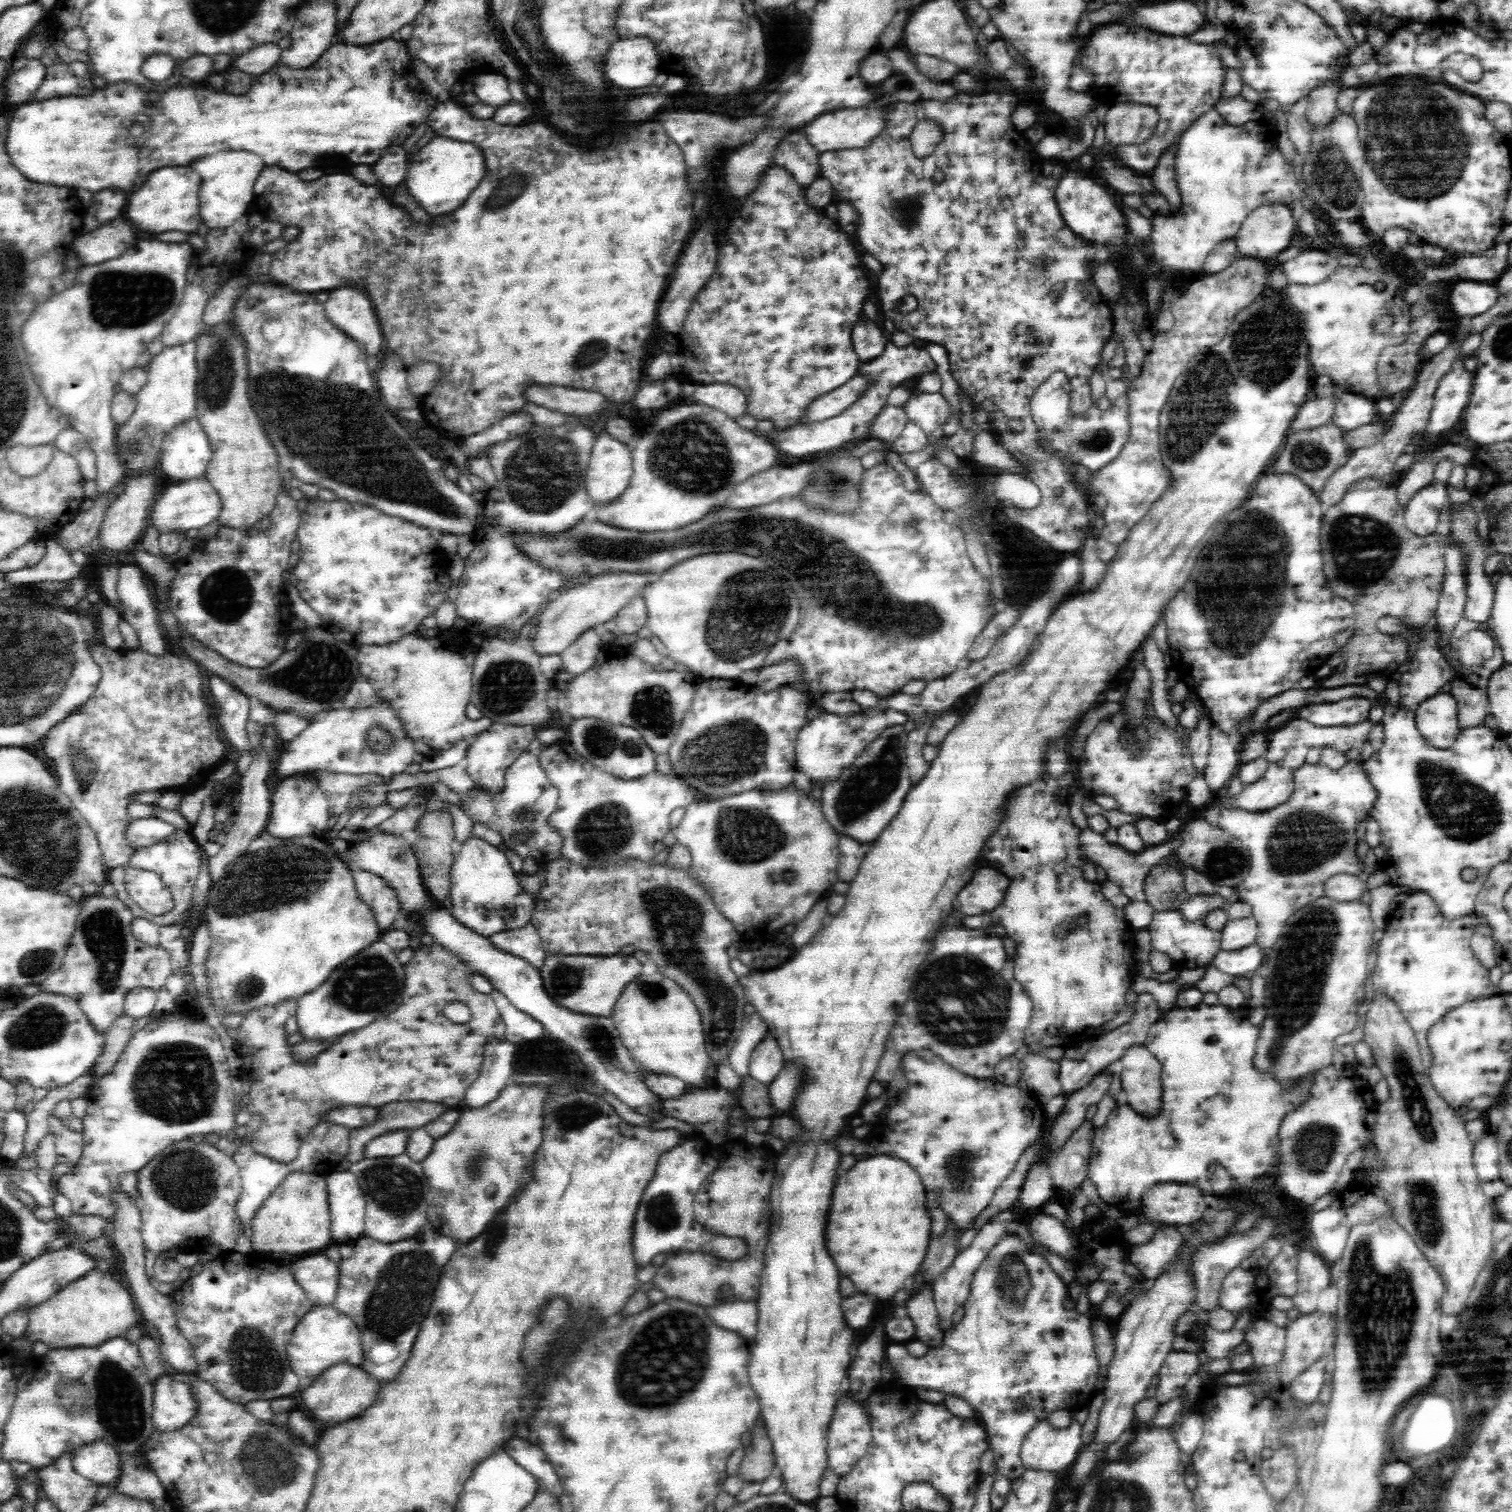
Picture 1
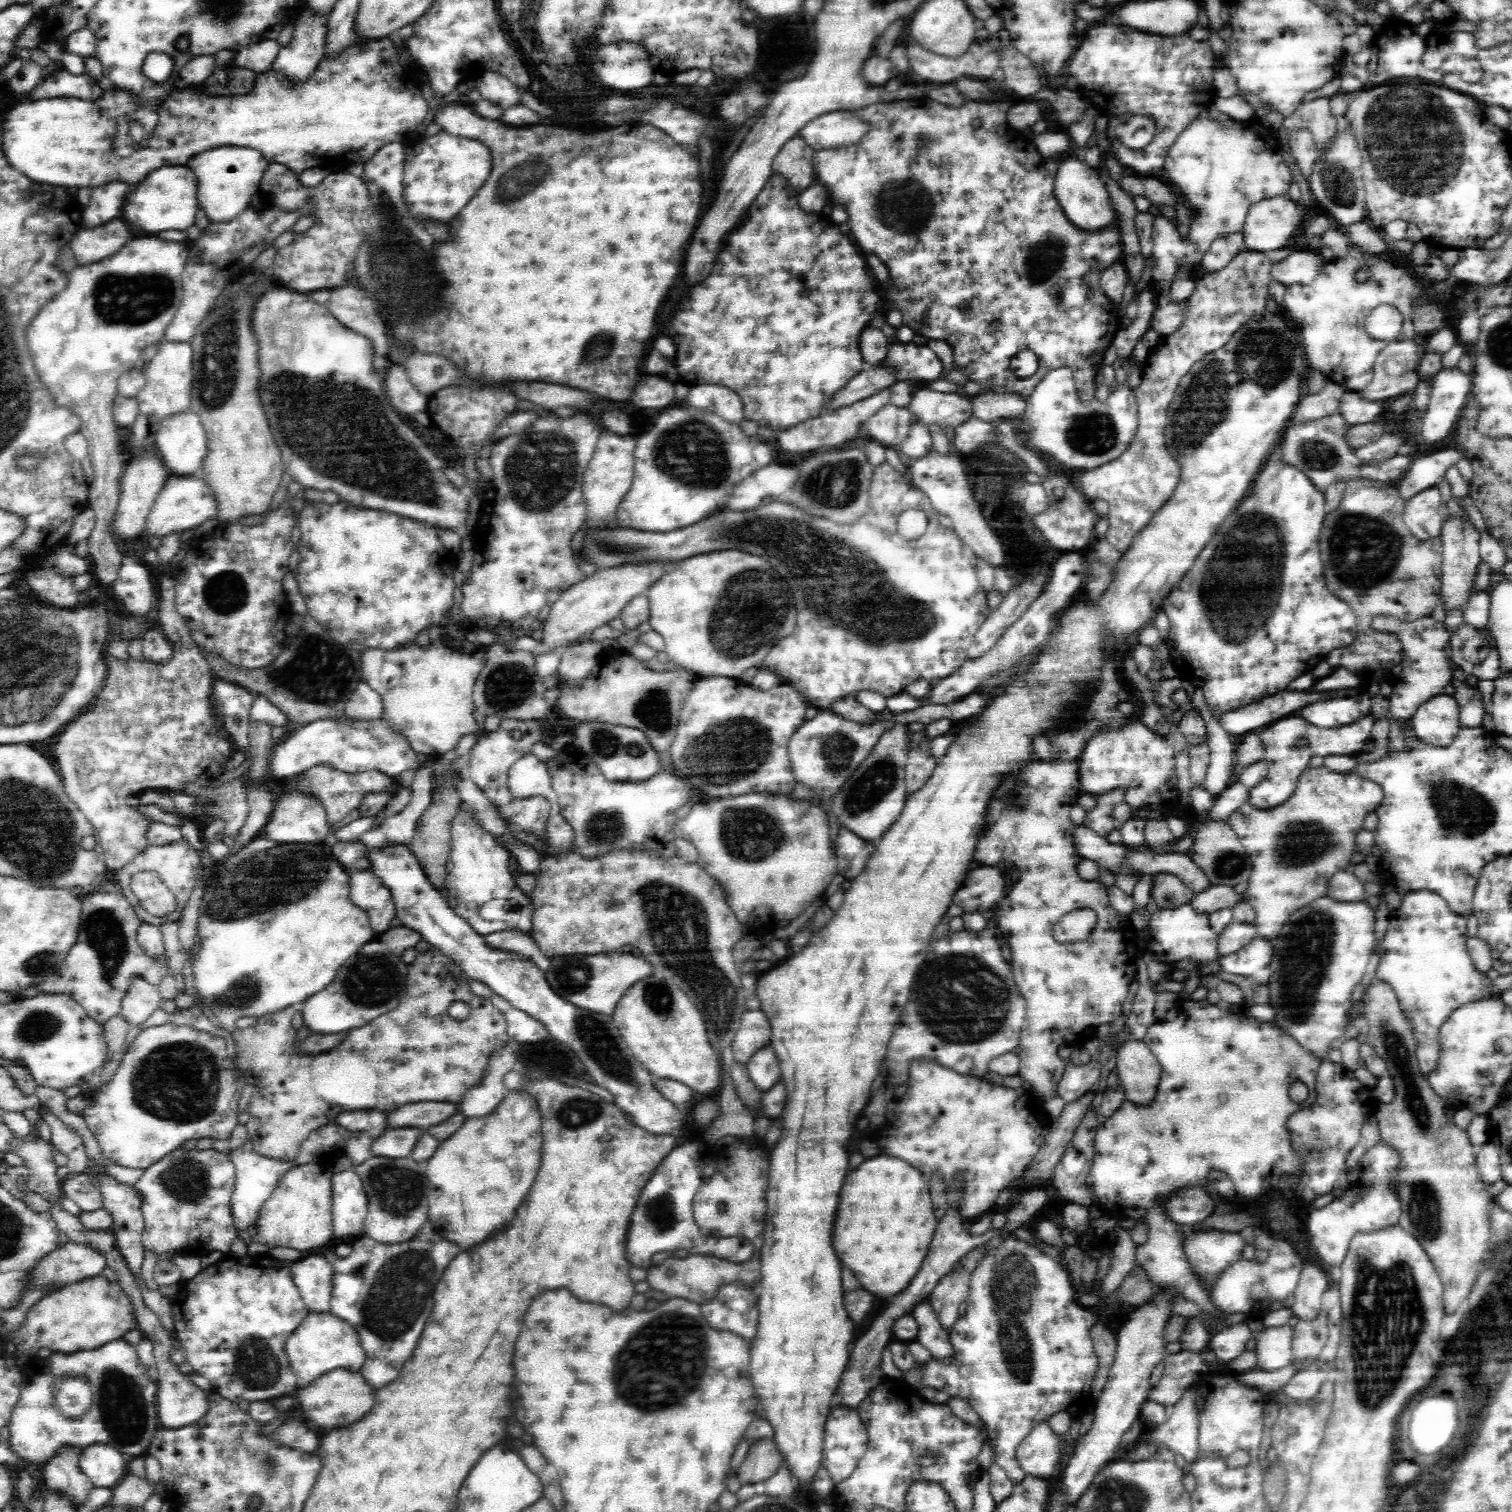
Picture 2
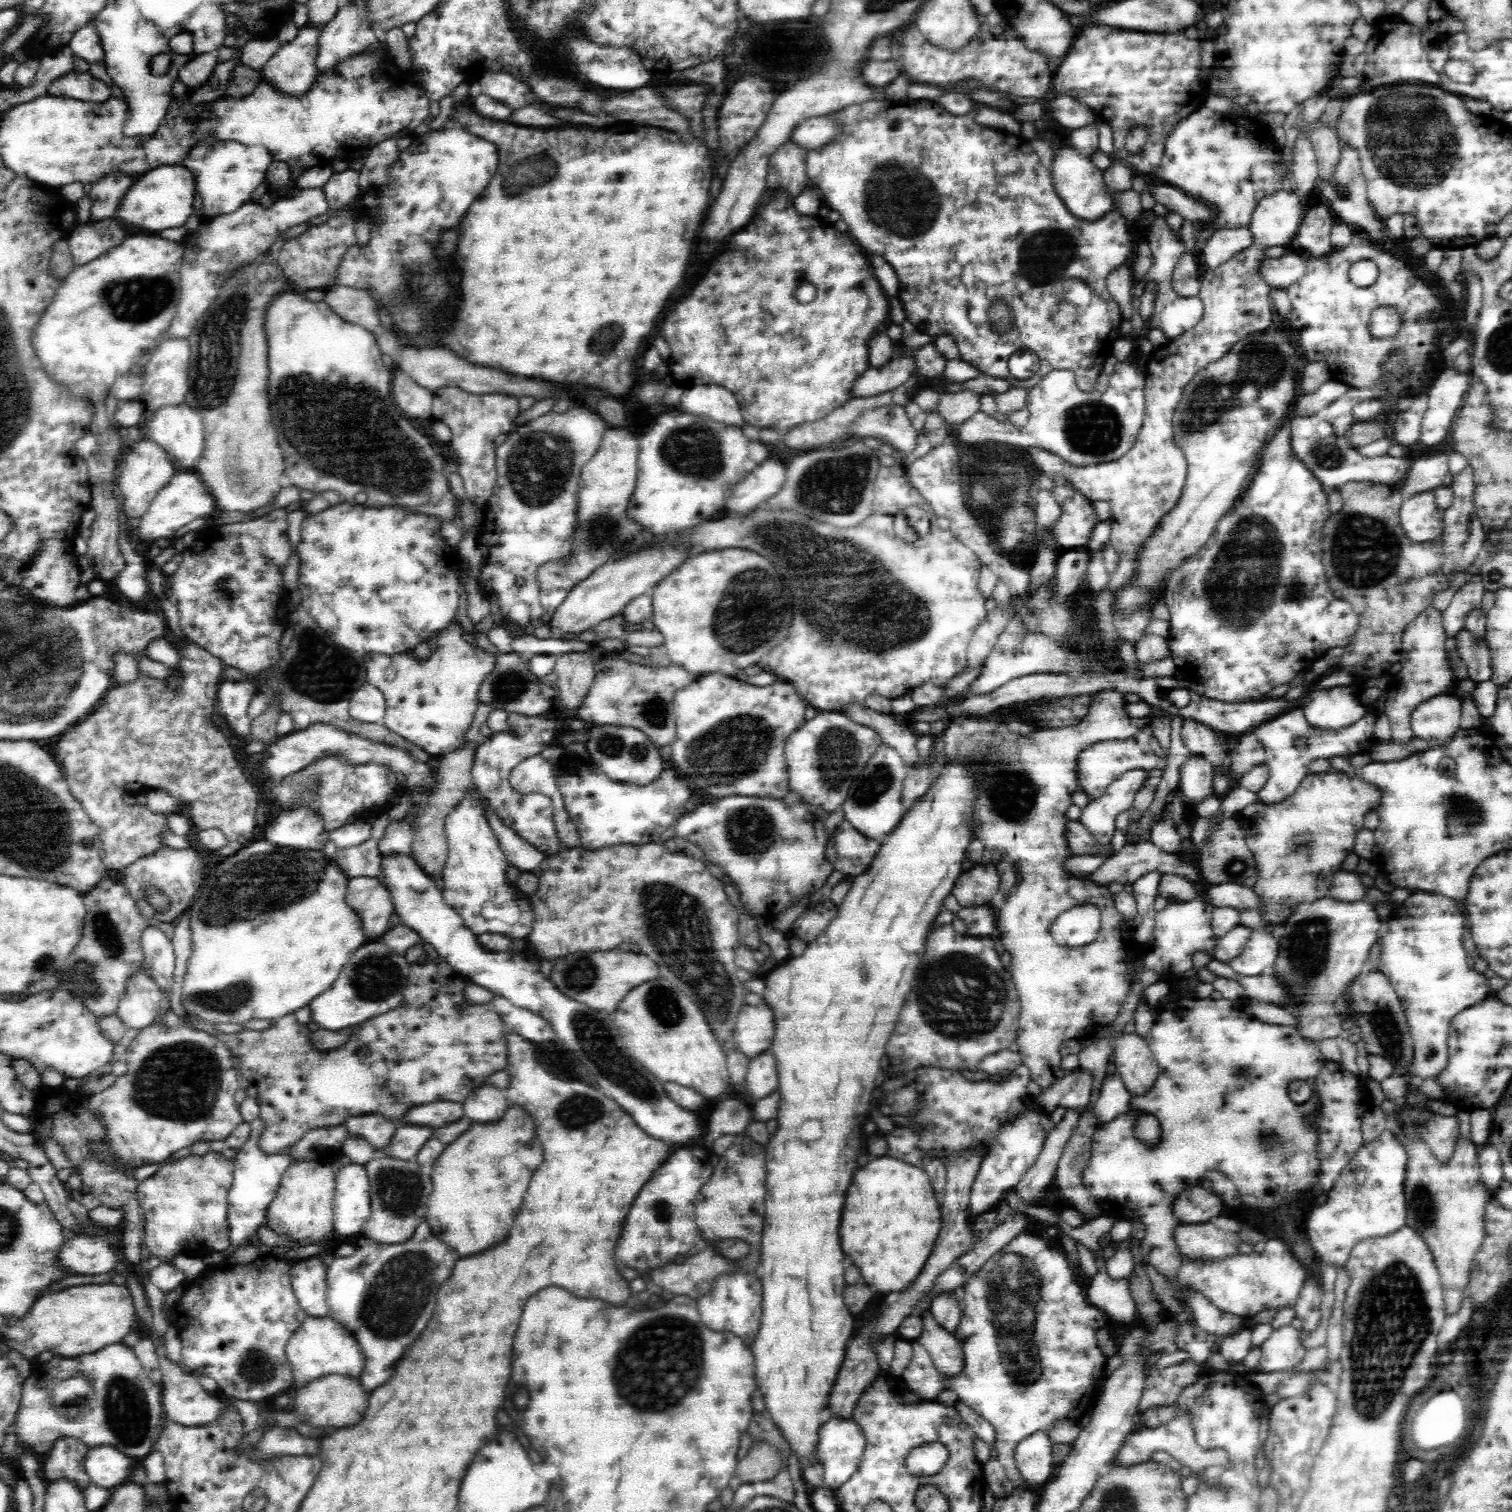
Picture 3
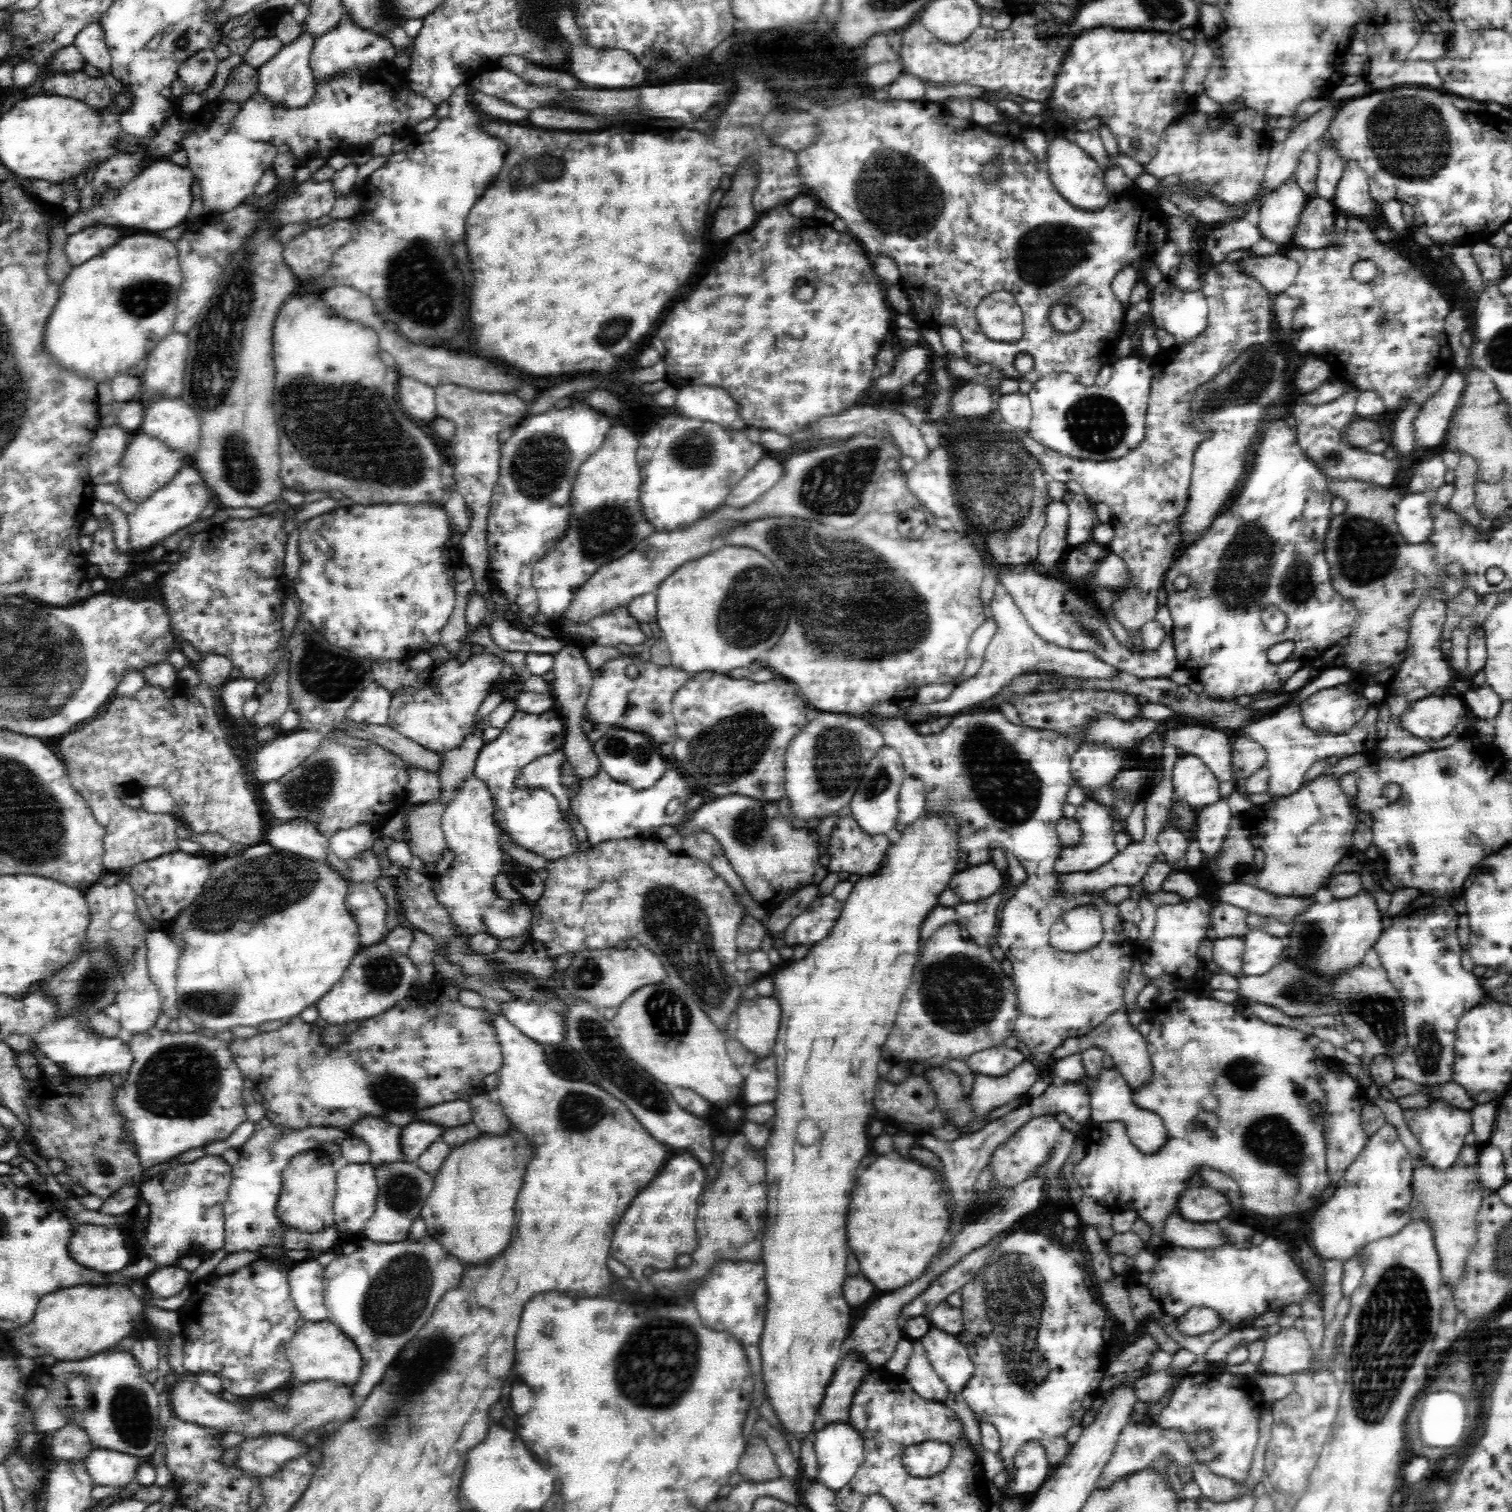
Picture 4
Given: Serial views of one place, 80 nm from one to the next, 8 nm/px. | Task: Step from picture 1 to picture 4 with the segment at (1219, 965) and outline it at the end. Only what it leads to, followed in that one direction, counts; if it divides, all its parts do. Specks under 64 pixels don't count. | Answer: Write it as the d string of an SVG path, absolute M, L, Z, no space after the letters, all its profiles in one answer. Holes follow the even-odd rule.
M1248 931L1245 934L1245 949L1242 954L1242 974L1262 976L1279 964L1283 957L1284 944L1264 931Z

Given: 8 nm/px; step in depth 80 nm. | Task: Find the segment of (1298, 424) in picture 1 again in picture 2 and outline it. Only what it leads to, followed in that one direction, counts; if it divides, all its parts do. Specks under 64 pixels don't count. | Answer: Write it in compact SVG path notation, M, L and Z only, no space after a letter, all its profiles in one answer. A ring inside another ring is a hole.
M1328 381L1328 384L1322 388L1320 394L1308 396L1308 398L1298 402L1290 424L1297 425L1312 422L1313 420L1320 420L1325 416L1330 416L1338 409L1342 394L1344 394L1342 386L1336 386L1336 383Z

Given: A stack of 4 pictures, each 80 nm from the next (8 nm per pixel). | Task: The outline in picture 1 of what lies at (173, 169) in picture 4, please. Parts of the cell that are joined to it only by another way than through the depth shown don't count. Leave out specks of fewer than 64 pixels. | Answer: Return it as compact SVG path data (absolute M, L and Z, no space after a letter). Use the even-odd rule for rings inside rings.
M174 166L174 168L162 168L154 170L146 184L134 194L128 196L128 206L126 206L126 220L134 222L136 228L144 232L194 232L201 225L199 216L199 190L201 187L201 177L190 166Z

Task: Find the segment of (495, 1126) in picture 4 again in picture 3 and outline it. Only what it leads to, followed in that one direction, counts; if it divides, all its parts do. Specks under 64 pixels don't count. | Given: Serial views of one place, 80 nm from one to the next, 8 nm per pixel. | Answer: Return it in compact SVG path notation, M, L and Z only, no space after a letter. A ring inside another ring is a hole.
M486 1080L463 1100L462 1108L473 1122L494 1122L506 1112L506 1095Z

